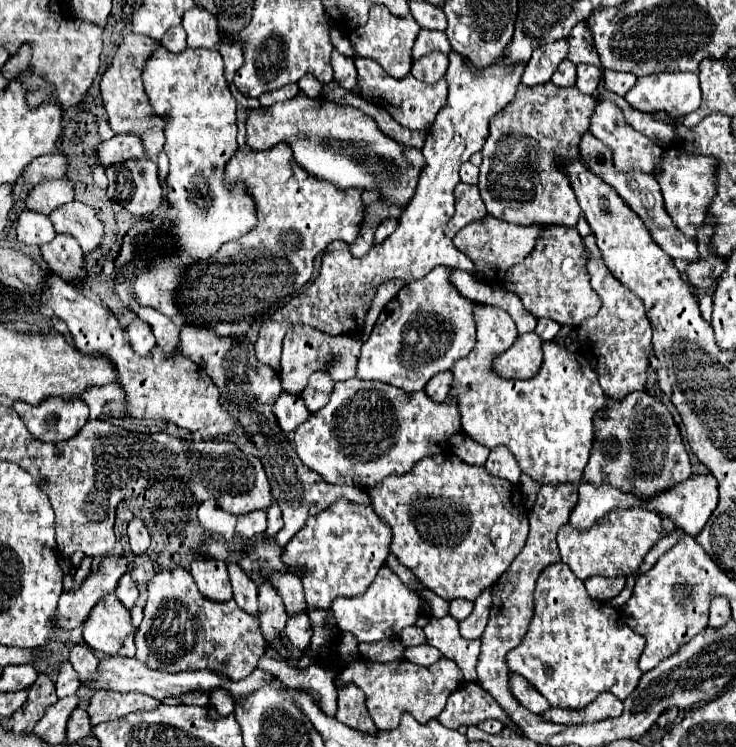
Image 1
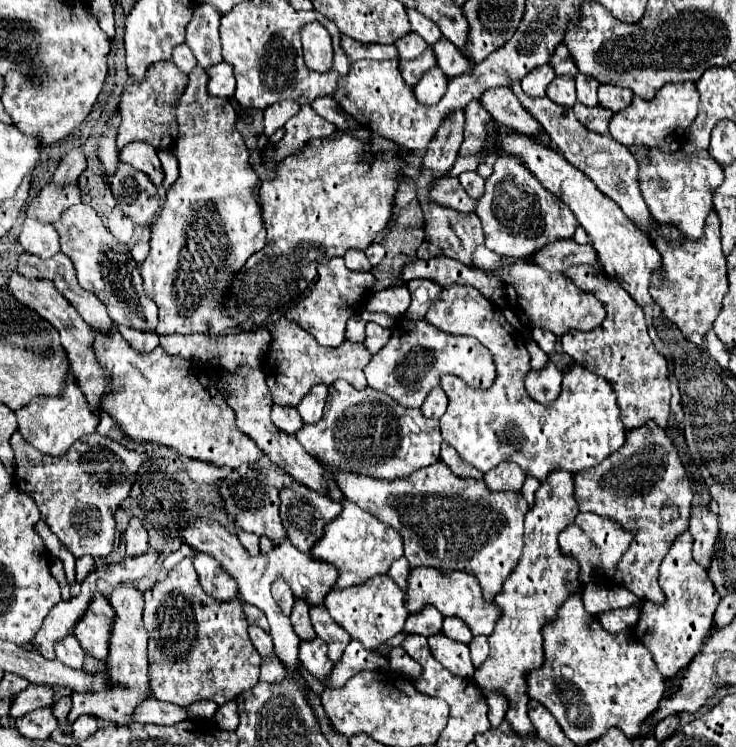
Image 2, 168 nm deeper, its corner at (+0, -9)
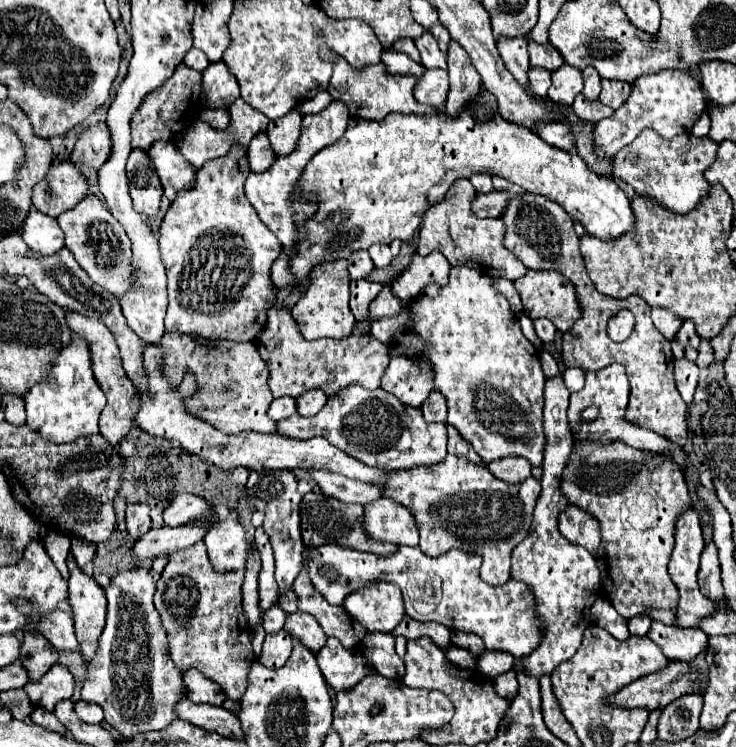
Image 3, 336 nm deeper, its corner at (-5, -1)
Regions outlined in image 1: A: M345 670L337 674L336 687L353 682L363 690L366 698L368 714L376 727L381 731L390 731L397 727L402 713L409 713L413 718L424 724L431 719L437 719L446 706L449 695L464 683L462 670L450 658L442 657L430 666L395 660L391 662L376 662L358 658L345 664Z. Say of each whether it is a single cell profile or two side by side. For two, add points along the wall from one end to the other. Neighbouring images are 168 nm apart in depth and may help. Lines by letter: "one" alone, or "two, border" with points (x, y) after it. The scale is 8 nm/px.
A: one

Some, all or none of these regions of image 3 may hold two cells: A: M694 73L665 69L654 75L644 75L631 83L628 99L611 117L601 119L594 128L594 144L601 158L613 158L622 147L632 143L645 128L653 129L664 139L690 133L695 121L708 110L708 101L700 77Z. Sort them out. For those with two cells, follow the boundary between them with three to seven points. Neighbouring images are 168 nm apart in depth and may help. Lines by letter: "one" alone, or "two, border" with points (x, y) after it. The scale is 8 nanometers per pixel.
A: one

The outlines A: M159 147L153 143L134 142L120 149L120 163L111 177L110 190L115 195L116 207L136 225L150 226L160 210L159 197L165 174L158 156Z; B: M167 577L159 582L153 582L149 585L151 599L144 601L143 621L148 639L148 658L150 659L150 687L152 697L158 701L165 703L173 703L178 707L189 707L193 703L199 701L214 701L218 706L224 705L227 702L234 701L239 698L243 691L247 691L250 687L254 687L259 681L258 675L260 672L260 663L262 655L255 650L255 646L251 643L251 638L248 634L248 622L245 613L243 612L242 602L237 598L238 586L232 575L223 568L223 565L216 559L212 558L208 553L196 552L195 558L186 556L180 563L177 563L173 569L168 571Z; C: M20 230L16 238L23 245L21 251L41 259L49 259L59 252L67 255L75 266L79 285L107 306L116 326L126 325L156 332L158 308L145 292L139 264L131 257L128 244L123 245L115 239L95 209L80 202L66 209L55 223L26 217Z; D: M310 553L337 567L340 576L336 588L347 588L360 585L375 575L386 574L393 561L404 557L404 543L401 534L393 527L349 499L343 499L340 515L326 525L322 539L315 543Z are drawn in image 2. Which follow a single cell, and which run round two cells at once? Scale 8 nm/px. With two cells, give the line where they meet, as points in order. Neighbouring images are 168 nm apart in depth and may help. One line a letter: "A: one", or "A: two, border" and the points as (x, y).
A: two, border (120, 162), (131, 164), (140, 170), (160, 189)
B: two, border (194, 558), (193, 565), (199, 585), (211, 597), (221, 601), (236, 598)
C: two, border (52, 223), (59, 236), (60, 251)
D: one

